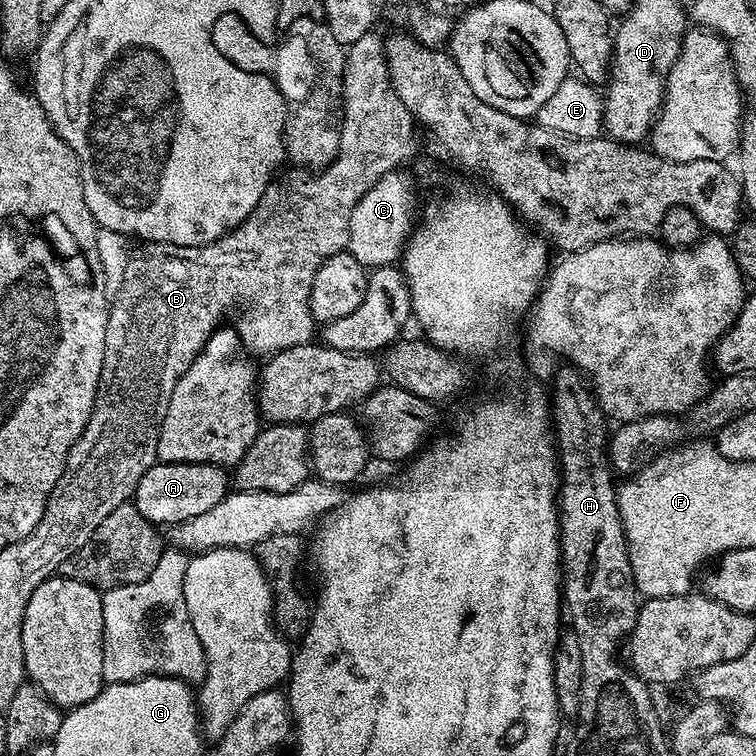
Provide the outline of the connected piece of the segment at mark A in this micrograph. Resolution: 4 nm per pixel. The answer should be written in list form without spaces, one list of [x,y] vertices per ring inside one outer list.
[[[157,462],[142,474],[136,487],[134,503],[138,514],[157,526],[171,526],[194,514],[218,506],[230,491],[230,476],[219,464],[166,464]]]

